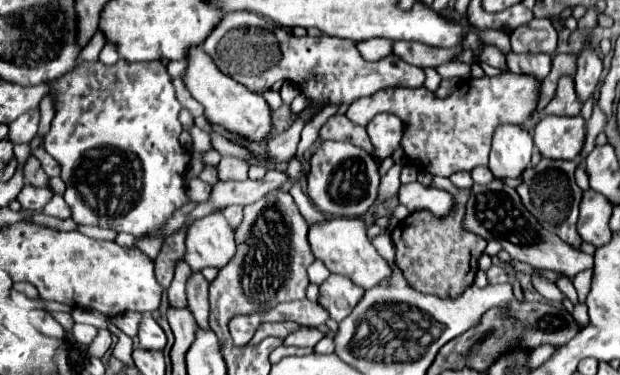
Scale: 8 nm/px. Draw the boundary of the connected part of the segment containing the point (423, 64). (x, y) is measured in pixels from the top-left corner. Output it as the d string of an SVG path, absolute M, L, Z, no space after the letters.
M394 42L394 54L418 68L436 68L450 62L458 52L462 50L434 50L432 46L422 46L420 42Z

